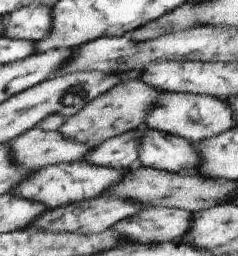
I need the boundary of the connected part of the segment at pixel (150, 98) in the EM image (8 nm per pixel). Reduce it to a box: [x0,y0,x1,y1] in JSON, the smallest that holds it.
[57,78,161,148]

